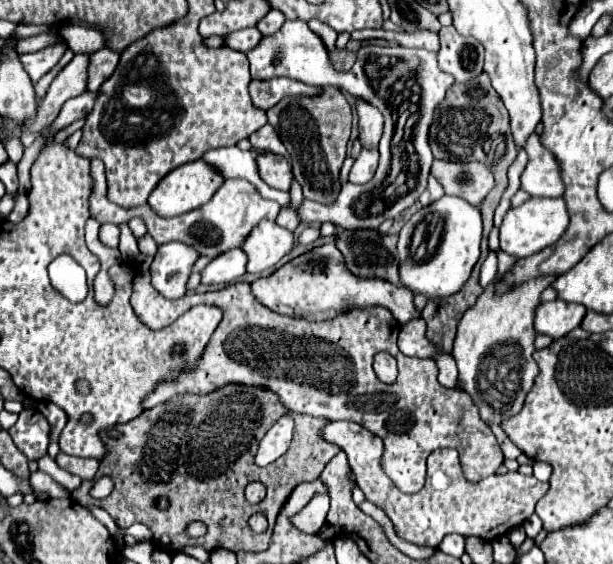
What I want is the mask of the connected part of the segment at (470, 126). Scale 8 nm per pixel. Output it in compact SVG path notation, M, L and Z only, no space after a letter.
M482 72L470 82L464 84L452 84L446 92L446 98L442 104L434 110L434 122L430 124L428 142L432 148L432 154L436 160L448 160L448 162L482 162L488 168L494 168L494 188L490 194L480 202L480 212L484 220L484 236L482 236L482 256L480 260L486 260L488 256L488 234L492 230L492 216L500 202L500 196L504 188L508 186L506 170L512 164L512 160L518 154L518 146L510 132L510 116L506 106L502 104L502 98L496 94L496 90L490 84L490 76Z

